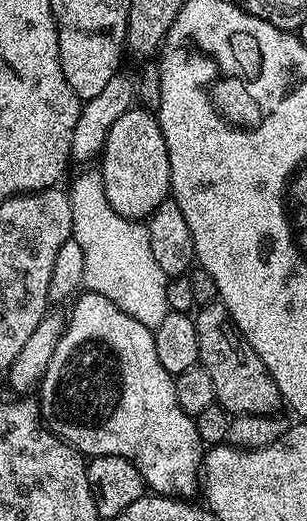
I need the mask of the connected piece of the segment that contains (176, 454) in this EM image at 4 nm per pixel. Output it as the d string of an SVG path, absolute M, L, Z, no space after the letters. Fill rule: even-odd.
M84 291L71 306L61 342L57 342L57 350L53 350L53 358L49 358L49 366L37 385L37 403L43 423L84 457L120 456L133 462L152 493L176 498L194 497L194 492L196 495L201 488L205 452L194 419L187 416L177 402L171 373L157 362L154 331L141 326L137 318L129 318L129 314L109 302L109 298L96 292Z

